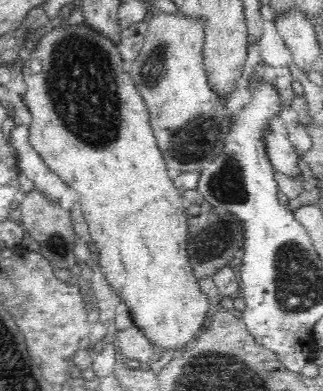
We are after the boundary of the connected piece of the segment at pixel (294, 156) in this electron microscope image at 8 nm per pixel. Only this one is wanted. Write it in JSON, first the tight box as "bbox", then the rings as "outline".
{"bbox":[266,130,307,180],"outline":[[[273,130],[269,133],[266,136],[266,147],[268,157],[277,172],[287,174],[291,178],[295,176],[295,180],[299,180],[299,178],[307,180],[306,176],[303,176],[303,172],[297,168],[302,154],[293,146],[285,131]]]}

